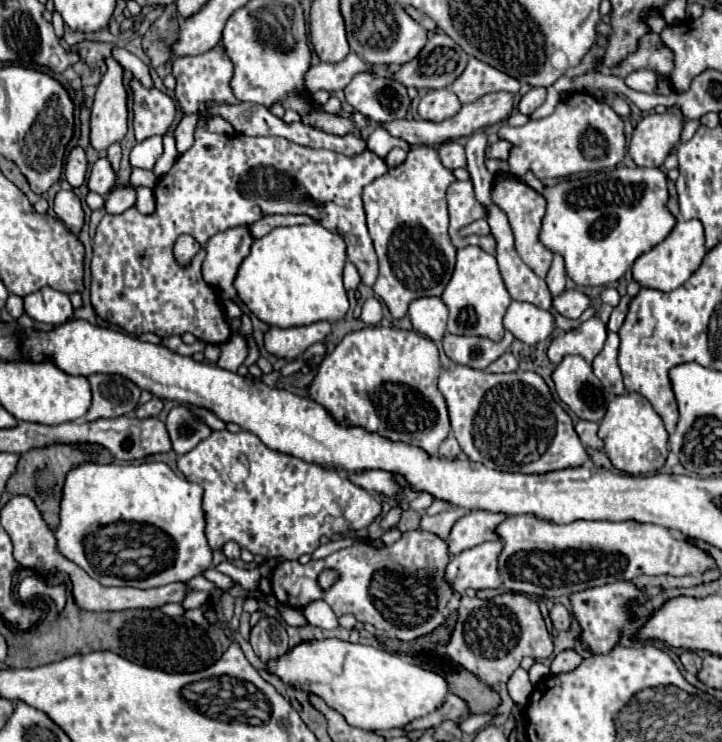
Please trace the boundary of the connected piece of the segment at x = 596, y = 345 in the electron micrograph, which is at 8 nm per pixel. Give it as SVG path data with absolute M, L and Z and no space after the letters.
M593 316L579 324L577 328L553 338L547 356L553 364L559 364L567 354L577 354L583 356L587 362L593 362L593 358L601 352L605 338L607 338L605 324L597 316Z

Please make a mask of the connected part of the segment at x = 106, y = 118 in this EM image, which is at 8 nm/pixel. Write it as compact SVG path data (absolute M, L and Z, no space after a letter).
M109 58L107 60L107 72L103 74L95 98L93 98L93 106L91 106L91 146L95 150L105 150L109 144L119 142L125 134L127 134L127 90L123 84L123 66L117 64L117 60Z

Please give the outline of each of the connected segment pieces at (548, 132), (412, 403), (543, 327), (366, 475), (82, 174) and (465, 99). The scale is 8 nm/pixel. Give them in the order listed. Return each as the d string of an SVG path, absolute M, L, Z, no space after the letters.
M573 94L571 100L561 102L551 116L527 122L525 126L515 128L503 124L497 134L513 144L509 170L519 178L527 170L533 170L539 180L563 178L577 172L617 166L625 156L623 120L607 104L591 98L589 94Z
M371 326L347 334L341 344L323 358L319 372L309 386L309 398L325 406L341 424L365 426L367 430L379 432L393 442L407 442L423 448L429 454L437 454L439 444L449 436L451 430L447 404L437 388L439 372L439 350L431 340L413 330Z
M511 302L503 318L505 330L525 344L537 344L551 336L555 322L547 310L535 308L527 302Z
M369 470L369 472L361 472L361 474L349 474L349 478L369 490L369 492L379 492L379 494L387 494L387 496L395 496L399 492L399 484L395 480L393 474L383 472L383 470Z
M81 148L71 150L67 166L65 166L65 180L73 188L79 188L85 184L85 180L87 180L87 158L85 158L85 152Z
M469 58L465 72L451 84L451 90L457 94L457 98L463 104L469 104L489 92L505 90L505 92L517 94L519 82L515 78L507 76L505 72L499 72L497 68L477 60L477 58Z

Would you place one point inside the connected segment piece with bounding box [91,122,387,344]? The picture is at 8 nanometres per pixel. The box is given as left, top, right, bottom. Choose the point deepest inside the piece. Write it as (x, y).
(224, 180)

